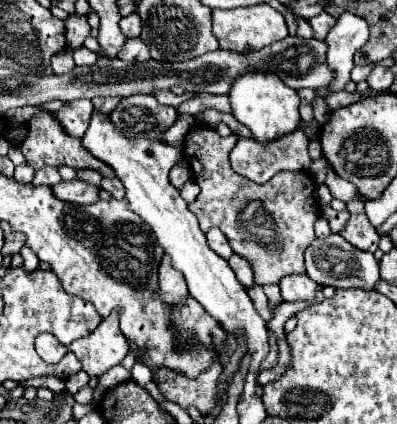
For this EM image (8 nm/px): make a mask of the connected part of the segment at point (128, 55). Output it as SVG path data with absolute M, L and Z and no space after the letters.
M136 37L136 39L128 39L126 47L122 47L122 55L118 55L118 59L122 61L148 61L150 59L150 51L148 47Z

